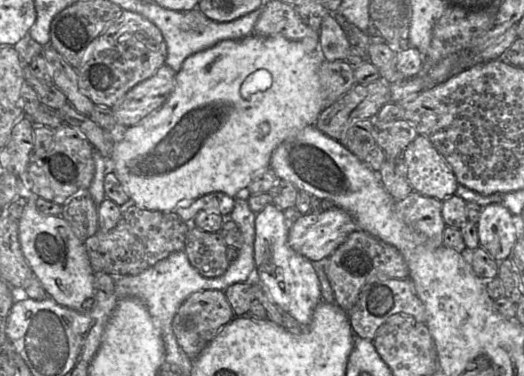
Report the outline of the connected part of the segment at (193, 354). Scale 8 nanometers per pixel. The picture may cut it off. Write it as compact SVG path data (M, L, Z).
M204 290L191 294L181 304L173 318L172 329L180 348L190 359L196 360L222 327L233 317L235 317L233 309L224 291Z

